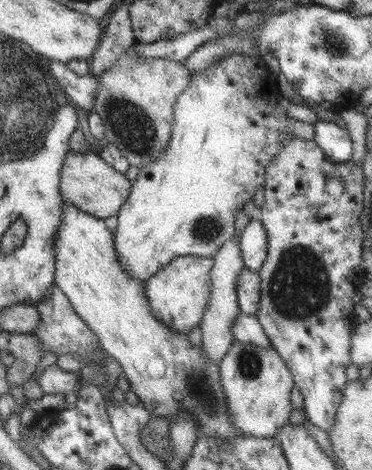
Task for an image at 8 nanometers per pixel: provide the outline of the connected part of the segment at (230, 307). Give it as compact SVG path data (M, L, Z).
M231 238L221 245L217 253L212 257L212 268L210 271L210 296L203 312L202 320L199 323L200 333L202 334L201 347L210 362L219 363L225 355L229 346L234 342L230 327L233 320L239 315L239 305L235 293L237 285L237 274L244 268L241 261L239 246Z

